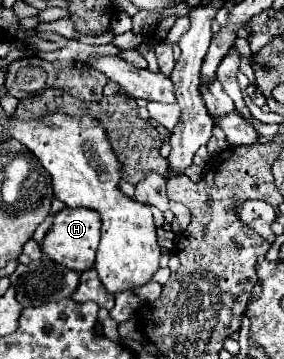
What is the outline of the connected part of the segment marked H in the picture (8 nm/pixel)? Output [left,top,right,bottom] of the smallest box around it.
[41,209,101,273]

